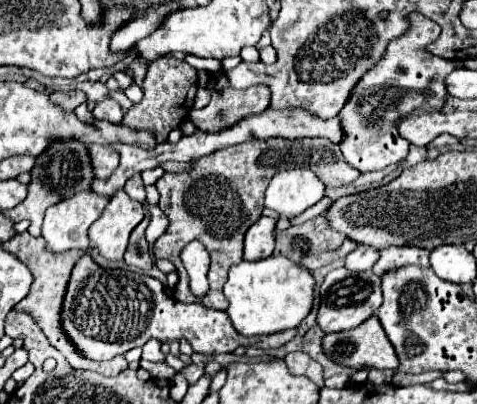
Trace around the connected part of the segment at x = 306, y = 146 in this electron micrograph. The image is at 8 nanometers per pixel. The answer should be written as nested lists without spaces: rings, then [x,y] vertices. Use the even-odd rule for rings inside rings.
[[[266,139],[266,141],[248,141],[244,145],[236,145],[212,155],[206,155],[192,163],[190,171],[180,173],[164,173],[156,187],[160,191],[160,209],[170,219],[168,229],[164,235],[154,243],[154,257],[168,259],[176,265],[178,271],[178,285],[176,285],[176,299],[182,303],[200,303],[208,309],[224,311],[228,301],[222,293],[222,287],[228,279],[228,269],[232,263],[242,261],[242,243],[246,229],[258,221],[264,209],[262,193],[270,183],[270,177],[282,169],[296,169],[306,167],[312,169],[324,185],[340,187],[352,183],[360,173],[346,165],[340,147],[328,139]],[[198,239],[202,241],[212,257],[210,265],[210,291],[204,297],[196,297],[188,287],[186,269],[182,269],[180,251],[182,247]]]

